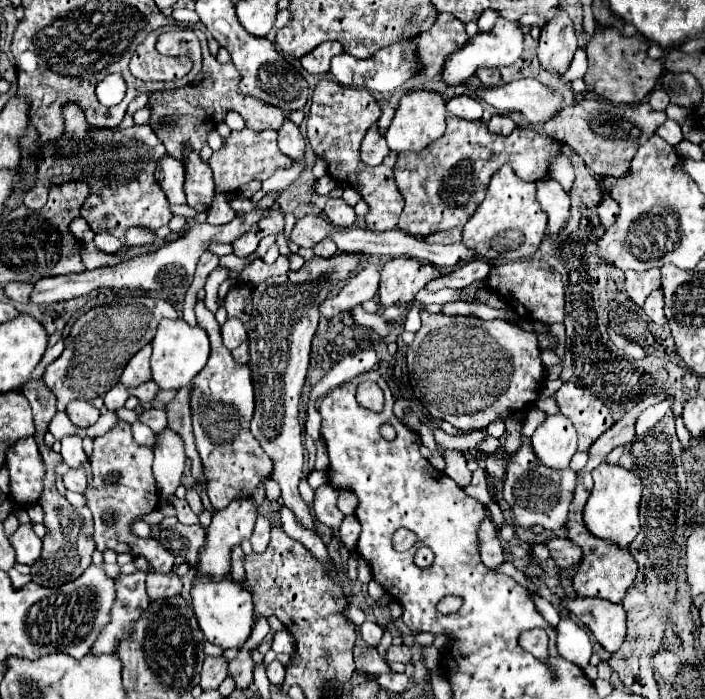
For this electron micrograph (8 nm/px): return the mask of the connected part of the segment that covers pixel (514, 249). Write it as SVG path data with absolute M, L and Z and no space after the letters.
M503 165L489 183L483 203L463 229L463 243L483 261L495 265L499 259L531 257L545 235L547 213L535 199L535 183L521 181L509 165Z

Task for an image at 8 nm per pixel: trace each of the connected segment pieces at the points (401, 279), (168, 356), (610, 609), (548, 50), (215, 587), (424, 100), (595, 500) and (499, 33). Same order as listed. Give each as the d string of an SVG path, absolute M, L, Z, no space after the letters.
M397 257L383 265L379 281L379 305L381 307L405 307L415 295L435 277L439 269L415 261L413 257Z
M163 319L157 327L157 333L151 341L153 355L151 355L151 373L153 381L159 389L181 389L189 385L197 373L205 367L209 359L209 339L203 329L189 327L183 319Z
M578 597L569 601L561 599L560 604L573 615L577 615L577 619L593 633L593 637L597 639L597 643L605 651L613 653L621 647L623 637L625 637L625 609L623 609L623 605L611 603L611 601L605 601L605 599L599 599L598 597Z
M555 7L555 15L543 25L539 37L539 63L541 67L565 73L577 51L577 37L573 23L563 7Z
M229 577L219 583L195 579L191 597L193 597L195 617L209 643L213 643L221 649L229 649L229 647L241 649L247 643L251 629L253 629L253 601L251 601L251 593L247 593L247 589L233 583Z
M411 91L407 93L395 111L395 117L385 133L387 145L391 151L421 151L435 139L443 137L445 133L445 119L447 119L447 109L445 101L441 99L439 93L435 91Z
M601 463L597 469L593 469L593 491L585 503L583 509L583 521L587 531L603 541L611 541L617 547L625 549L635 535L639 533L639 501L641 501L641 481L635 473L619 467L619 465L607 465Z
M499 19L495 27L489 33L477 33L473 39L469 39L461 49L449 53L445 57L441 77L447 87L457 87L463 85L471 75L475 75L479 69L499 69L515 63L523 51L523 33L519 29L519 23L511 23L507 19Z

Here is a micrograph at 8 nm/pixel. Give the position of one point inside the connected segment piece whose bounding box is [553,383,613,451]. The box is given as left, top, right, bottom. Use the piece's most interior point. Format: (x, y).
(591, 418)

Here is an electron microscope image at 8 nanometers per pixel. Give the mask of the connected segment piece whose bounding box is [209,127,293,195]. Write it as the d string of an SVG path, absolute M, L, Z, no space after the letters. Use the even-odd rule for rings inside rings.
M245 127L241 131L231 131L223 149L213 153L213 157L209 159L209 165L215 175L217 191L227 191L227 193L235 195L241 185L245 185L253 179L267 179L267 177L275 175L277 169L289 169L293 165L293 161L291 161L291 157L287 157L279 151L275 131L255 131L255 129Z

